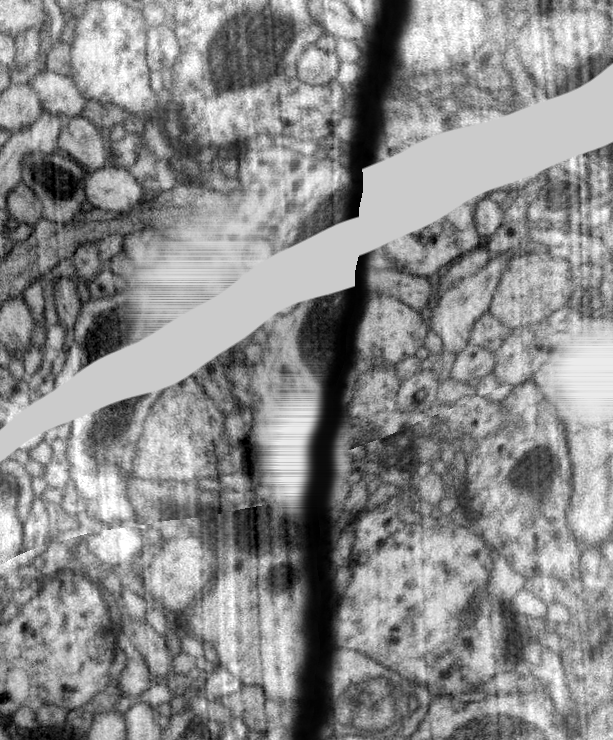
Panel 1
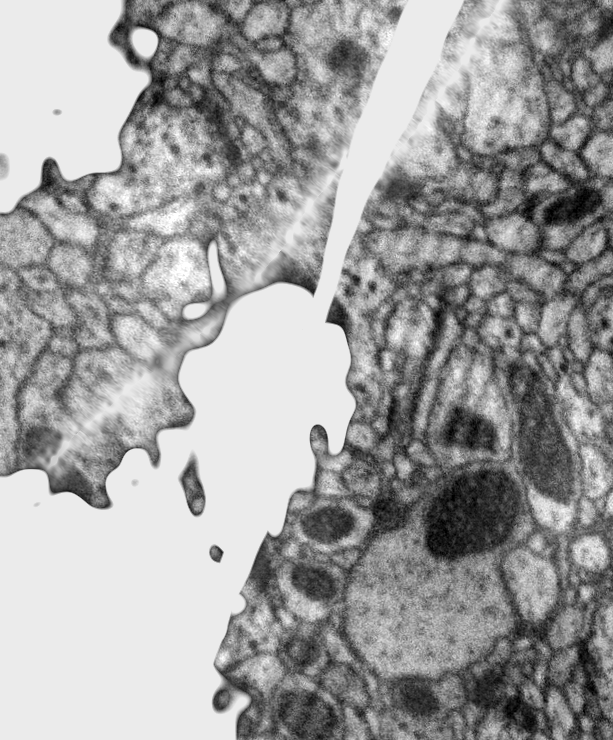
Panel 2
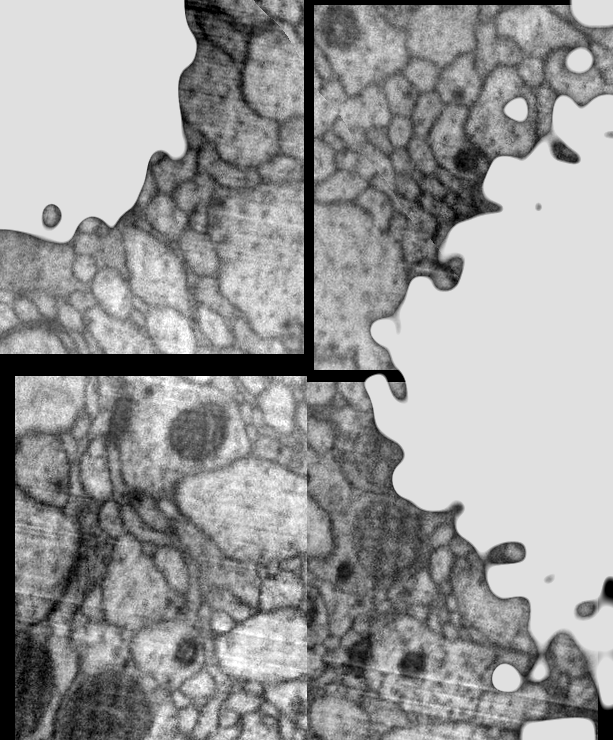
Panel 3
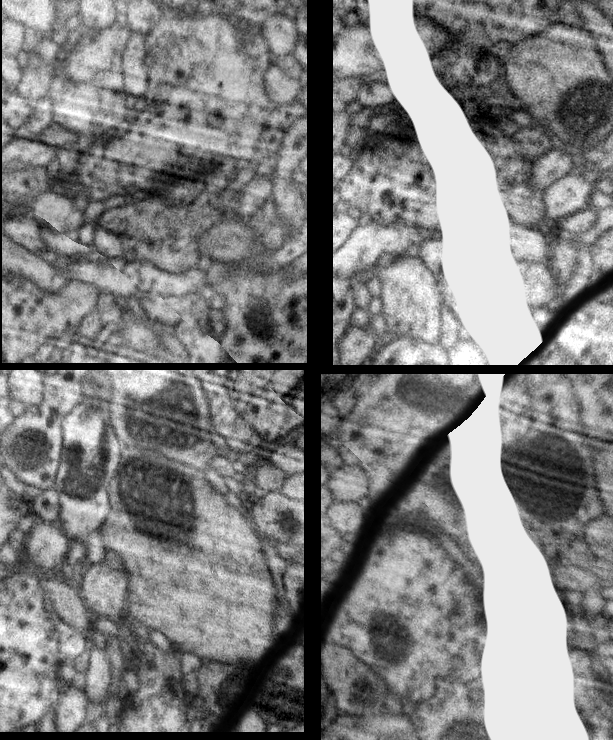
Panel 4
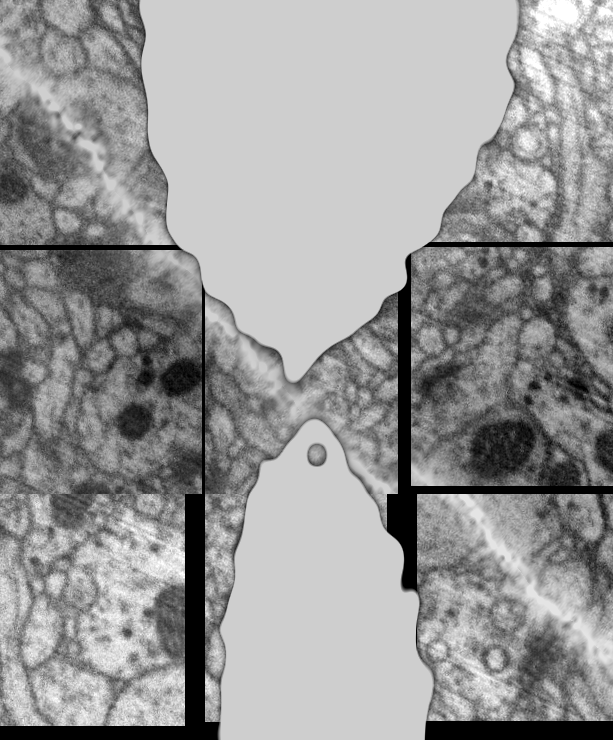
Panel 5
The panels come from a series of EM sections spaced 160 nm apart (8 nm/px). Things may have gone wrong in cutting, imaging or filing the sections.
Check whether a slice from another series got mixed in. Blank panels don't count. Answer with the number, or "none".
3

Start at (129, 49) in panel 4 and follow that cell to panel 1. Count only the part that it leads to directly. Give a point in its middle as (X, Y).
(163, 50)

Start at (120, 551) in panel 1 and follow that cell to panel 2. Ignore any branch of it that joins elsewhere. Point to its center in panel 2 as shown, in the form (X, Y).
(589, 552)

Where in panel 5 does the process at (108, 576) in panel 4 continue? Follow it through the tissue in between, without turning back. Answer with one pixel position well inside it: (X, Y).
(569, 585)

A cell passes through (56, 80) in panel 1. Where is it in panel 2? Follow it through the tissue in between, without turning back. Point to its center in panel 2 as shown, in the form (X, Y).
(572, 133)

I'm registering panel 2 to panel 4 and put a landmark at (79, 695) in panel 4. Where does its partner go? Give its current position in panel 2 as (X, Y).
(578, 702)

